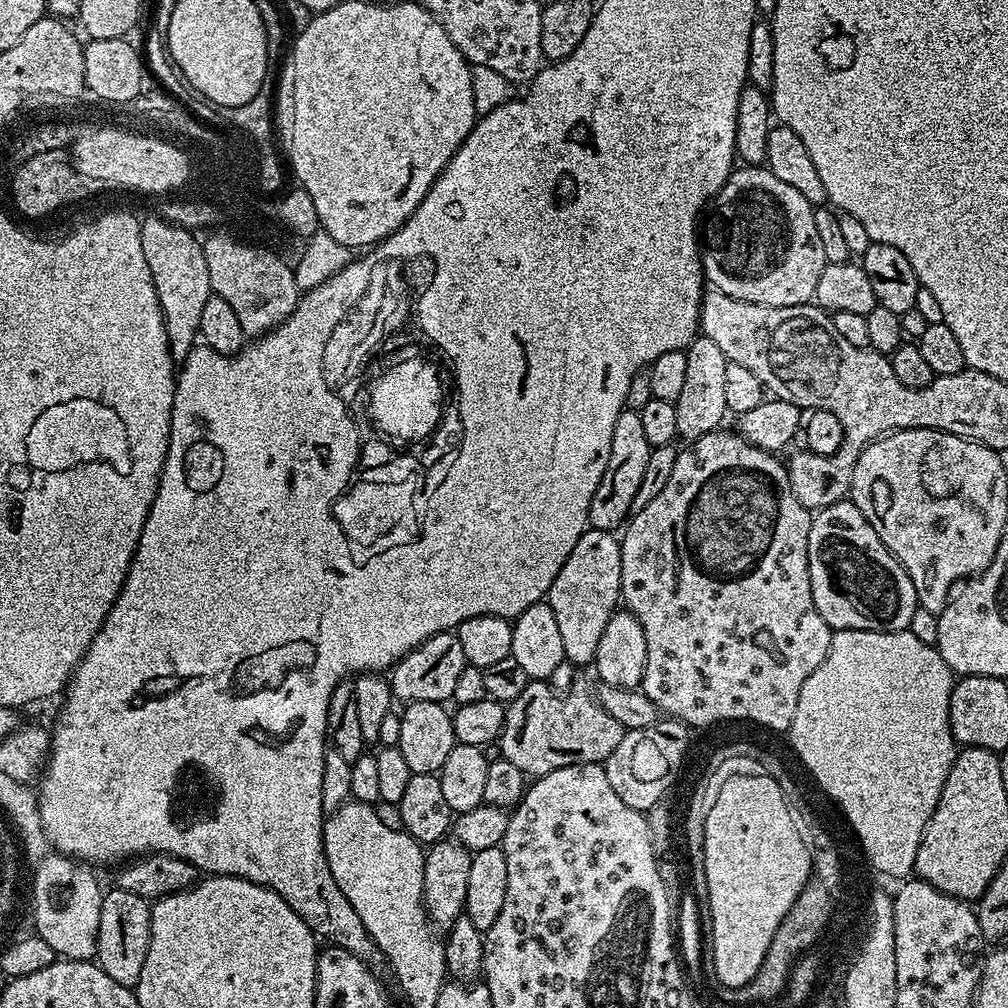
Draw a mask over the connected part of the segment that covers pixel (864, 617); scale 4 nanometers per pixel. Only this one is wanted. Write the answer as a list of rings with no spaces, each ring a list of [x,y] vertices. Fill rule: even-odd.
[[[851,499],[834,502],[812,516],[808,573],[814,606],[834,630],[902,632],[911,625],[918,607],[914,582]]]

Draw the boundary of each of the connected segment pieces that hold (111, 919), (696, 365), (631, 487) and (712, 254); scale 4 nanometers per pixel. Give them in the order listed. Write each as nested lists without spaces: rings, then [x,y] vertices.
[[[109,887],[100,898],[98,938],[96,939],[95,963],[100,965],[114,982],[135,989],[138,978],[142,978],[142,966],[146,963],[146,950],[150,946],[150,918],[152,910],[149,901],[130,894],[130,890]]]
[[[697,335],[686,350],[686,379],[682,385],[682,394],[674,401],[678,414],[677,437],[684,442],[702,438],[706,434],[717,431],[729,415],[724,396],[726,366],[728,359],[722,354],[722,349],[706,335]]]
[[[631,410],[620,412],[618,422],[614,422],[614,438],[610,438],[610,458],[606,458],[602,482],[598,482],[598,490],[594,490],[590,502],[588,522],[591,527],[612,532],[625,523],[632,509],[634,494],[638,492],[638,486],[642,486],[642,478],[646,474],[647,464],[650,463],[651,453],[652,447],[650,442],[646,442],[640,413]]]
[[[766,166],[737,167],[728,175],[728,181],[722,186],[720,193],[712,197],[710,207],[702,220],[702,239],[699,241],[700,267],[704,269],[705,281],[715,291],[726,294],[730,298],[741,300],[742,302],[750,302],[751,304],[761,304],[767,308],[798,306],[799,304],[809,303],[816,295],[818,278],[822,278],[822,270],[826,263],[822,254],[822,242],[818,239],[818,229],[814,227],[815,213],[816,208],[814,205],[806,198],[802,198],[802,194],[798,194],[798,190],[794,190],[794,186],[789,186],[787,182],[781,182],[780,179],[774,178],[774,174]]]

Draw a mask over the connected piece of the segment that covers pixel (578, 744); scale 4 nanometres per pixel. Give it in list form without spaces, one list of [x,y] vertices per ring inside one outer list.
[[[529,680],[526,690],[504,709],[499,755],[514,762],[528,778],[545,776],[550,770],[562,770],[562,766],[603,764],[618,750],[626,731],[618,718],[602,710],[591,691],[559,696],[550,685],[543,680]]]

